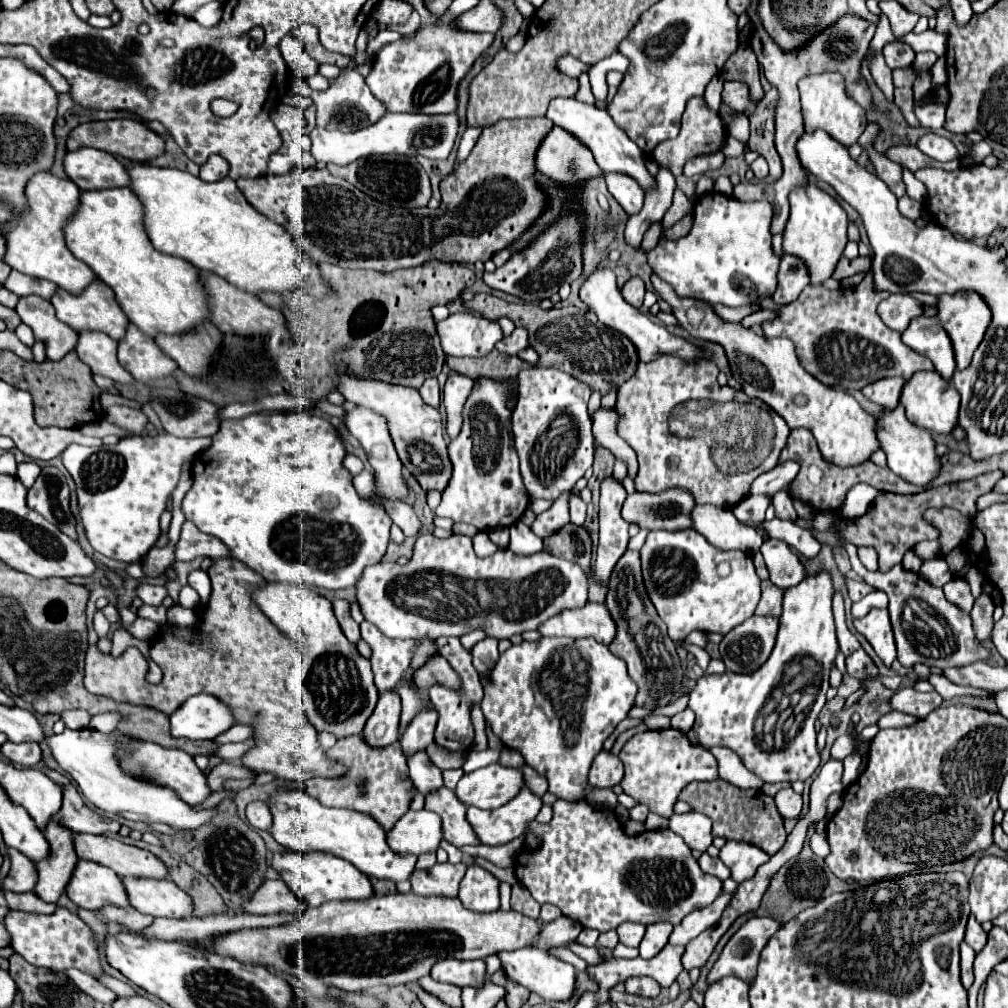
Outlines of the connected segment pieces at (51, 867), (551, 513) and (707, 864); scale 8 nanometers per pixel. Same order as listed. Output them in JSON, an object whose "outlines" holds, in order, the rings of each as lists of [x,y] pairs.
{"outlines":[[[[51,822],[43,832],[45,840],[49,842],[49,858],[45,858],[45,862],[35,862],[37,884],[33,892],[43,902],[55,904],[71,880],[79,858],[73,848],[73,832],[59,826],[57,822]]],[[[569,494],[559,496],[547,512],[543,512],[543,514],[537,516],[537,520],[533,522],[531,530],[533,530],[539,538],[549,538],[549,536],[553,536],[553,532],[561,530],[561,526],[569,524],[567,498],[569,498]]],[[[701,854],[699,866],[701,866],[703,872],[713,874],[713,876],[717,876],[717,878],[721,878],[721,880],[727,880],[727,878],[731,876],[731,874],[729,874],[729,868],[727,868],[719,858],[711,858],[709,854]]]]}

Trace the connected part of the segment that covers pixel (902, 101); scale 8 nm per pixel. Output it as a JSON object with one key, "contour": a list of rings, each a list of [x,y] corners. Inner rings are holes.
{"contour":[[[895,88],[895,104],[903,112],[909,126],[921,128],[919,120],[915,118],[915,112],[913,112],[913,90],[911,88]]]}

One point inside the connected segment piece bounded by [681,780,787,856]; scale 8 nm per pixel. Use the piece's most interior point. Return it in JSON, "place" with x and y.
{"place":[737,814]}

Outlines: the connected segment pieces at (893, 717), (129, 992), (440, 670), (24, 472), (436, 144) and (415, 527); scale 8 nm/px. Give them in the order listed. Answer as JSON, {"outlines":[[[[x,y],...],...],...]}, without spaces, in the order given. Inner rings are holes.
{"outlines":[[[[891,712],[891,714],[883,716],[877,724],[879,724],[879,728],[905,728],[905,726],[911,726],[911,724],[917,724],[917,722],[919,722],[919,718],[915,718],[915,716]]],[[[101,974],[101,976],[99,976],[99,982],[101,982],[101,984],[105,984],[109,990],[113,990],[113,992],[115,992],[115,994],[119,994],[119,996],[133,996],[133,994],[135,994],[131,986],[127,986],[127,984],[125,984],[125,982],[121,982],[121,980],[111,978],[109,974]]],[[[433,656],[425,668],[421,668],[415,676],[415,684],[419,688],[431,688],[435,684],[441,684],[445,688],[461,690],[461,678],[459,674],[449,666],[449,662],[443,656]]],[[[23,462],[23,464],[17,464],[16,476],[23,484],[25,484],[25,488],[31,488],[39,474],[41,474],[41,466],[35,464],[35,462]]],[[[385,114],[379,122],[373,126],[367,126],[365,130],[357,132],[339,132],[339,130],[325,130],[325,128],[313,128],[311,140],[313,148],[311,154],[317,162],[323,164],[339,164],[347,166],[349,162],[355,162],[363,156],[373,154],[403,154],[403,156],[425,156],[433,160],[445,160],[449,152],[453,150],[455,136],[459,128],[459,116],[453,114]]],[[[391,502],[391,510],[387,510],[393,524],[397,524],[405,536],[417,536],[421,532],[421,522],[411,504]]]]}

